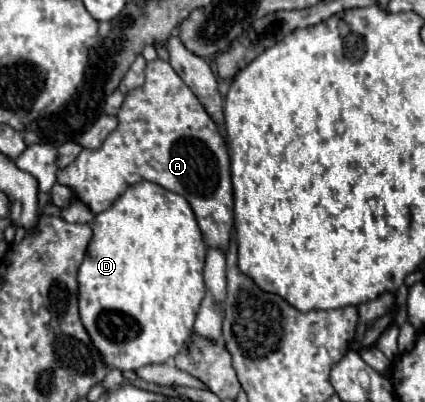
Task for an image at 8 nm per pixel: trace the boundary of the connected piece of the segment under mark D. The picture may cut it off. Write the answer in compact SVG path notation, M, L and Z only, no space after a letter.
M147 180L137 182L129 186L109 210L95 216L93 238L77 273L77 300L81 322L107 368L127 372L147 364L169 362L185 348L205 294L205 254L207 246L189 202L181 194L169 192L159 184Z

